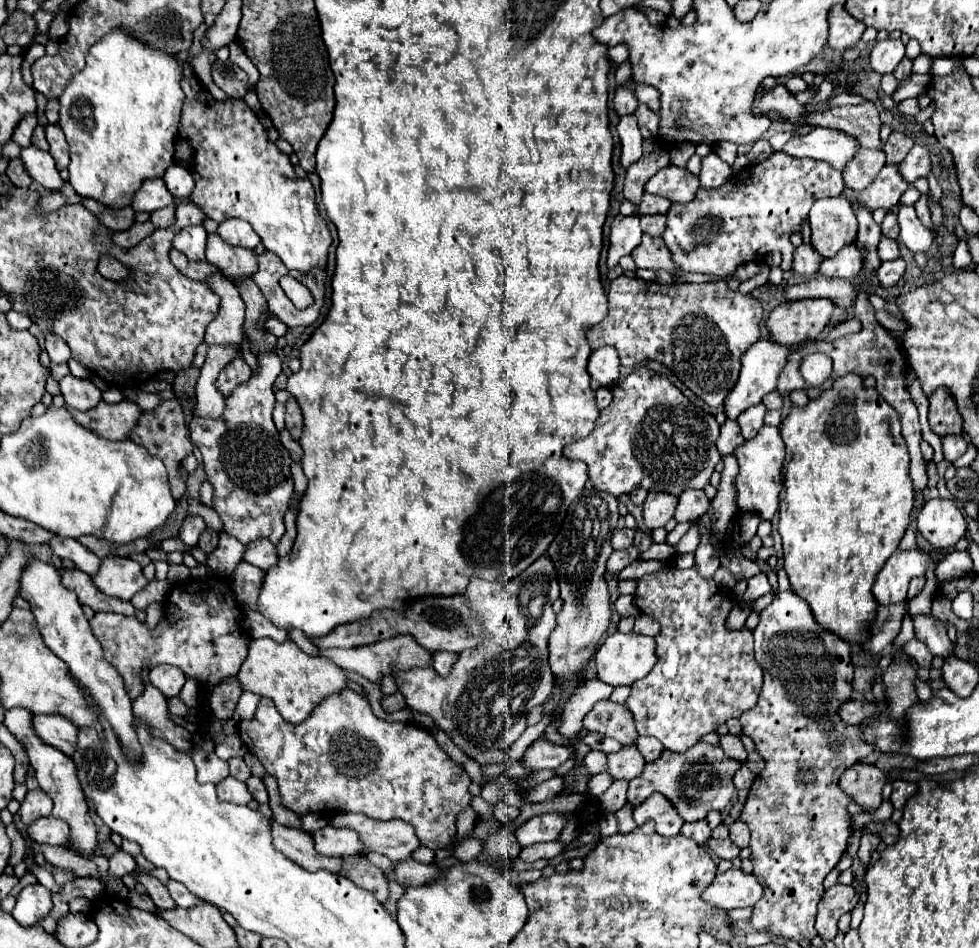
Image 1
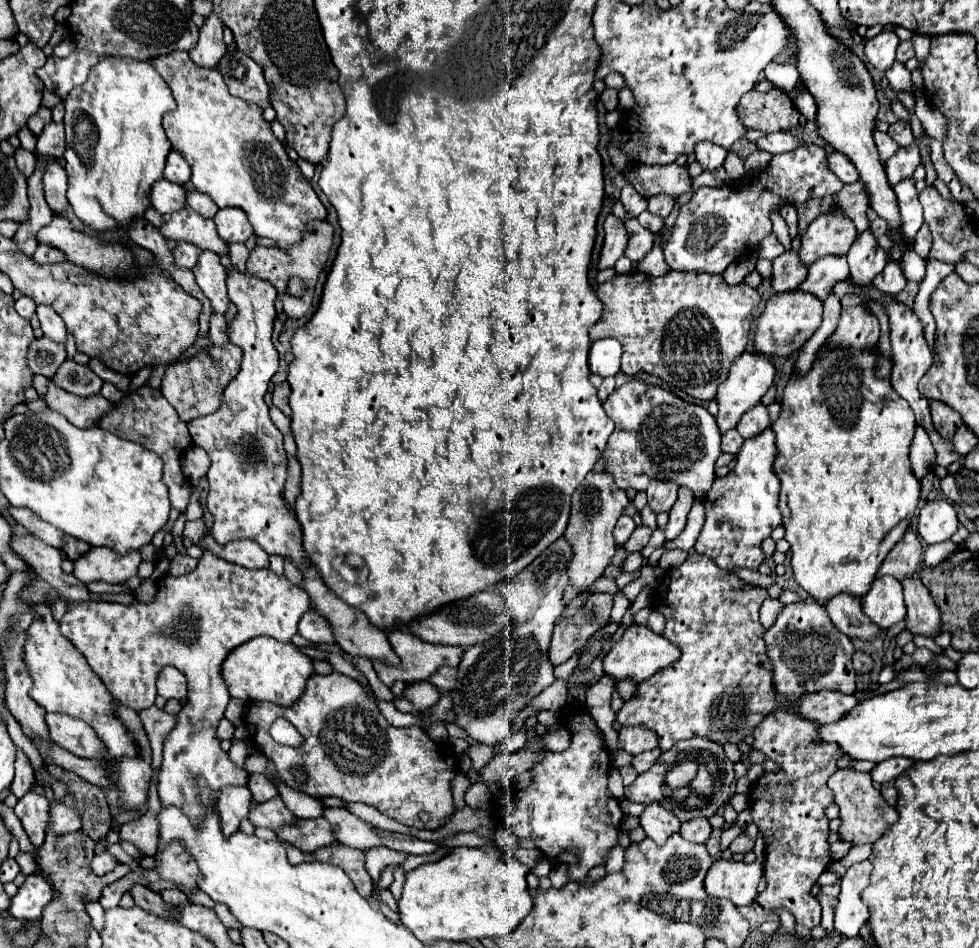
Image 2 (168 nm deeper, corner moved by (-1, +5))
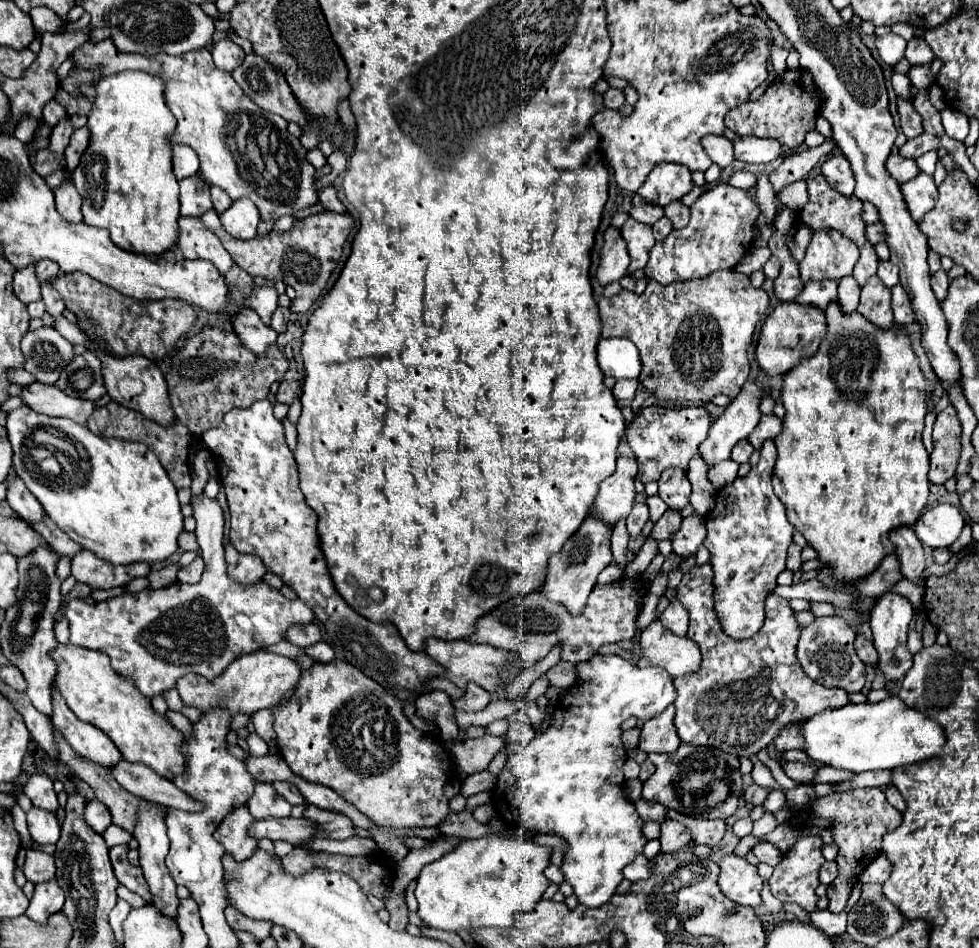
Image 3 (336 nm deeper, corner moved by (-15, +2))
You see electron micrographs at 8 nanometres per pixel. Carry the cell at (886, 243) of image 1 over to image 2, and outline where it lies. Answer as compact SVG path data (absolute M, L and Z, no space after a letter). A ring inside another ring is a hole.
M909 250L909 252L903 256L901 268L903 268L903 274L905 274L907 280L921 282L921 280L925 278L925 260L919 258L917 254L913 254L913 250Z

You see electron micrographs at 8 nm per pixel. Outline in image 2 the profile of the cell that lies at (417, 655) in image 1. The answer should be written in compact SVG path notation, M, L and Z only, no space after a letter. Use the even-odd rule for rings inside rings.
M401 630L391 632L389 640L391 640L391 646L393 646L395 654L401 658L401 664L399 664L399 666L375 664L377 676L379 676L387 686L393 686L397 680L403 680L403 682L407 682L407 684L427 680L427 678L433 676L433 672L437 672L437 668L441 668L441 666L457 668L457 664L461 662L461 656L463 656L463 648L461 648L461 646L443 646L443 644L421 642L421 638L419 638L419 636L413 636L411 632L401 632Z

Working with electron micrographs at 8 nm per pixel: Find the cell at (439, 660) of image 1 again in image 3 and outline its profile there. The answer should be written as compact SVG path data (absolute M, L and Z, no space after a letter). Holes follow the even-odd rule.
M469 683L463 697L453 699L453 705L459 711L481 711L481 709L487 707L489 701L491 701L489 691L485 691L483 687L479 687L475 683Z

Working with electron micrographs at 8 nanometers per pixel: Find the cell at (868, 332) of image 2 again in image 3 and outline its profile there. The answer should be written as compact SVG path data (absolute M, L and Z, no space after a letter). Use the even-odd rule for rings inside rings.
M877 277L861 289L861 301L857 311L879 329L891 329L895 323L891 311L891 293Z

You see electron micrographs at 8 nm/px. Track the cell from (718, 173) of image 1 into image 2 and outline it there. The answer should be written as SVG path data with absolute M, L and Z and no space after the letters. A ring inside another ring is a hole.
M701 142L695 148L695 158L703 166L703 170L715 170L715 168L723 166L723 162L727 158L727 150L721 148L721 146L717 146L717 144Z

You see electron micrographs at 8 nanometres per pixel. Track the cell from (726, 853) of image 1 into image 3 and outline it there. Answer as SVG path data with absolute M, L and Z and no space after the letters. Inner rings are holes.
M759 841L759 843L753 847L753 853L757 855L759 861L769 863L769 865L773 865L773 867L781 861L779 849L777 849L773 843L769 843L769 841Z

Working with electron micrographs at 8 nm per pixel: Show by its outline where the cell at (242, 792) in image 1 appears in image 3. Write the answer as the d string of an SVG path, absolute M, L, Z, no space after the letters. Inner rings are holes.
M243 805L231 811L231 815L227 815L227 819L223 819L223 823L215 831L215 839L219 839L225 851L239 861L249 859L257 847L257 839L249 835L249 827L253 825L253 821L255 819L249 813L247 805Z

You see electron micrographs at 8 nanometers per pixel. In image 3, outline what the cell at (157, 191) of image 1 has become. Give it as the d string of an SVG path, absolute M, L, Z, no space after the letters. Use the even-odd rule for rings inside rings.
M199 175L181 179L179 187L181 187L181 197L179 197L181 217L199 217L213 207L209 185Z

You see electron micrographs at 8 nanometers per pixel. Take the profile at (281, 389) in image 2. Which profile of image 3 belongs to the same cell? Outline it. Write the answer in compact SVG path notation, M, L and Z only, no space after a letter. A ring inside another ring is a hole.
M281 381L277 391L277 401L291 405L297 399L297 391L299 391L299 381Z

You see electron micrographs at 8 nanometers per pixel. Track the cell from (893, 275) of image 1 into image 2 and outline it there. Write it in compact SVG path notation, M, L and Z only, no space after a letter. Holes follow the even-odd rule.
M889 262L885 266L885 270L879 276L875 276L875 280L873 280L873 286L879 292L889 294L889 296L897 296L905 288L905 284L907 284L907 280L903 276L903 270L895 262Z

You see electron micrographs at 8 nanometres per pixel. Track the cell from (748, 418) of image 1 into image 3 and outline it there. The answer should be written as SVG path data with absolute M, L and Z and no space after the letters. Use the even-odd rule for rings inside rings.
M763 415L759 425L753 429L753 433L747 437L749 443L759 449L763 445L765 439L775 439L775 435L779 435L783 429L783 421L775 415Z

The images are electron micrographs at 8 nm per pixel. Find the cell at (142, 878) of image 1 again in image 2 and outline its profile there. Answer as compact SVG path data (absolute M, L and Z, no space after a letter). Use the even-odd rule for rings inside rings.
M163 890L163 892L161 892L161 898L163 898L165 904L169 904L169 906L173 906L173 908L183 906L183 904L189 902L189 898L187 898L181 890Z

